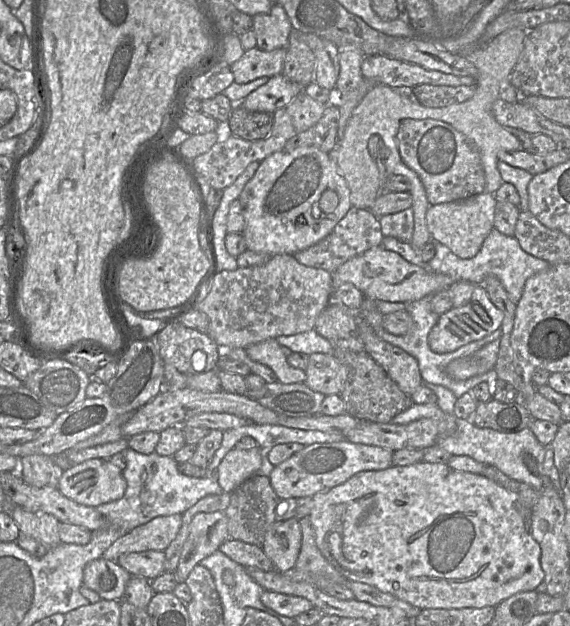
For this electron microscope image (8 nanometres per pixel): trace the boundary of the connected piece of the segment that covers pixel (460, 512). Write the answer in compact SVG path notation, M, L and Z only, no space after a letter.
M419 462L408 466L391 466L384 470L358 472L344 483L312 496L309 519L315 543L326 560L345 578L365 583L418 609L458 609L496 607L514 594L537 590L544 580L540 565L541 550L531 534L531 507L519 495L483 475L451 470L444 463Z

